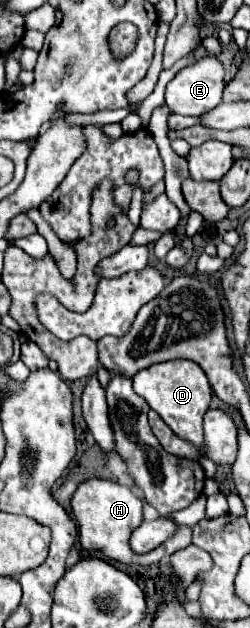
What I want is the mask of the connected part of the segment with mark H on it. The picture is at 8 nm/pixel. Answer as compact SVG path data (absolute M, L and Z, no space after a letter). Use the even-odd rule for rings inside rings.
M100 478L82 482L72 496L72 512L78 522L78 534L80 534L82 548L84 550L100 550L108 558L118 560L126 566L130 566L130 564L150 566L150 564L156 564L162 558L172 556L174 552L192 544L190 528L184 526L184 528L180 528L180 532L184 532L184 534L176 534L174 538L166 540L162 546L158 546L156 550L152 550L148 554L136 554L130 548L130 536L142 524L142 506L144 506L142 500L130 490L130 486L122 486L118 482L100 480ZM182 542L184 542L184 546L182 546Z

